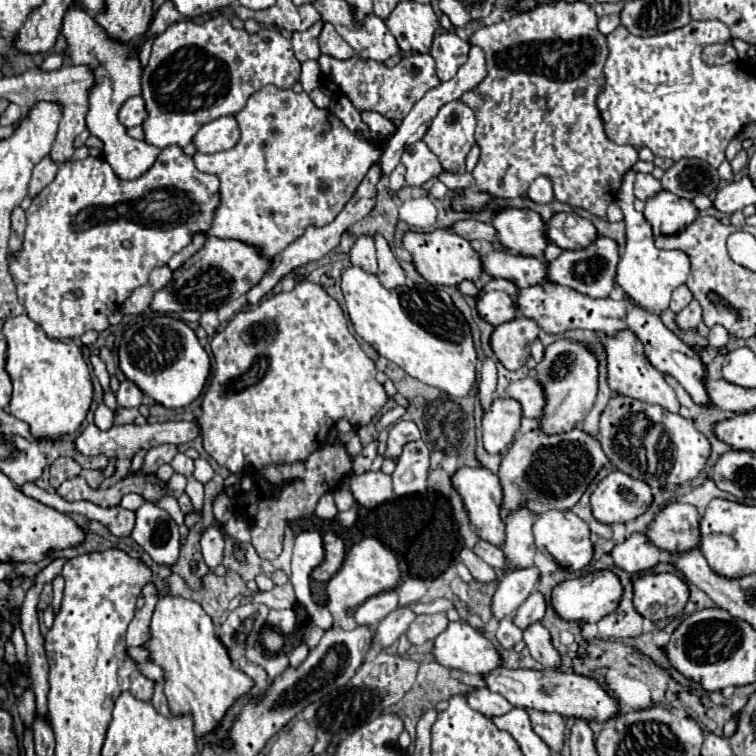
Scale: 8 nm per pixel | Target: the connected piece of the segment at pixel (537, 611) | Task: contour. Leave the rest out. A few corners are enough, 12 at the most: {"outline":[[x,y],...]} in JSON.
{"outline":[[539,591],[517,609],[513,623],[525,629],[541,621],[547,609]]}

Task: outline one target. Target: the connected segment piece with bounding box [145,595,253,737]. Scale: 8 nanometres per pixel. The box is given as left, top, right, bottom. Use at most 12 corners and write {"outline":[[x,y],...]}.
{"outline":[[163,595],[151,661],[171,715],[213,733],[253,687],[195,601]]}

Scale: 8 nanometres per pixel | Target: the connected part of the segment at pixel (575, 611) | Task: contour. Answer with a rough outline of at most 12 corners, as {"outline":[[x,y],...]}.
{"outline":[[613,571],[563,581],[551,595],[561,619],[597,623],[623,585]]}

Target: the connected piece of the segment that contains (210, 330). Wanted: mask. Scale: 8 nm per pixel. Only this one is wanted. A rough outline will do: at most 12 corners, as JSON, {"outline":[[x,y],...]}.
{"outline":[[205,311],[199,325],[209,337],[217,333],[219,319],[215,311]]}

